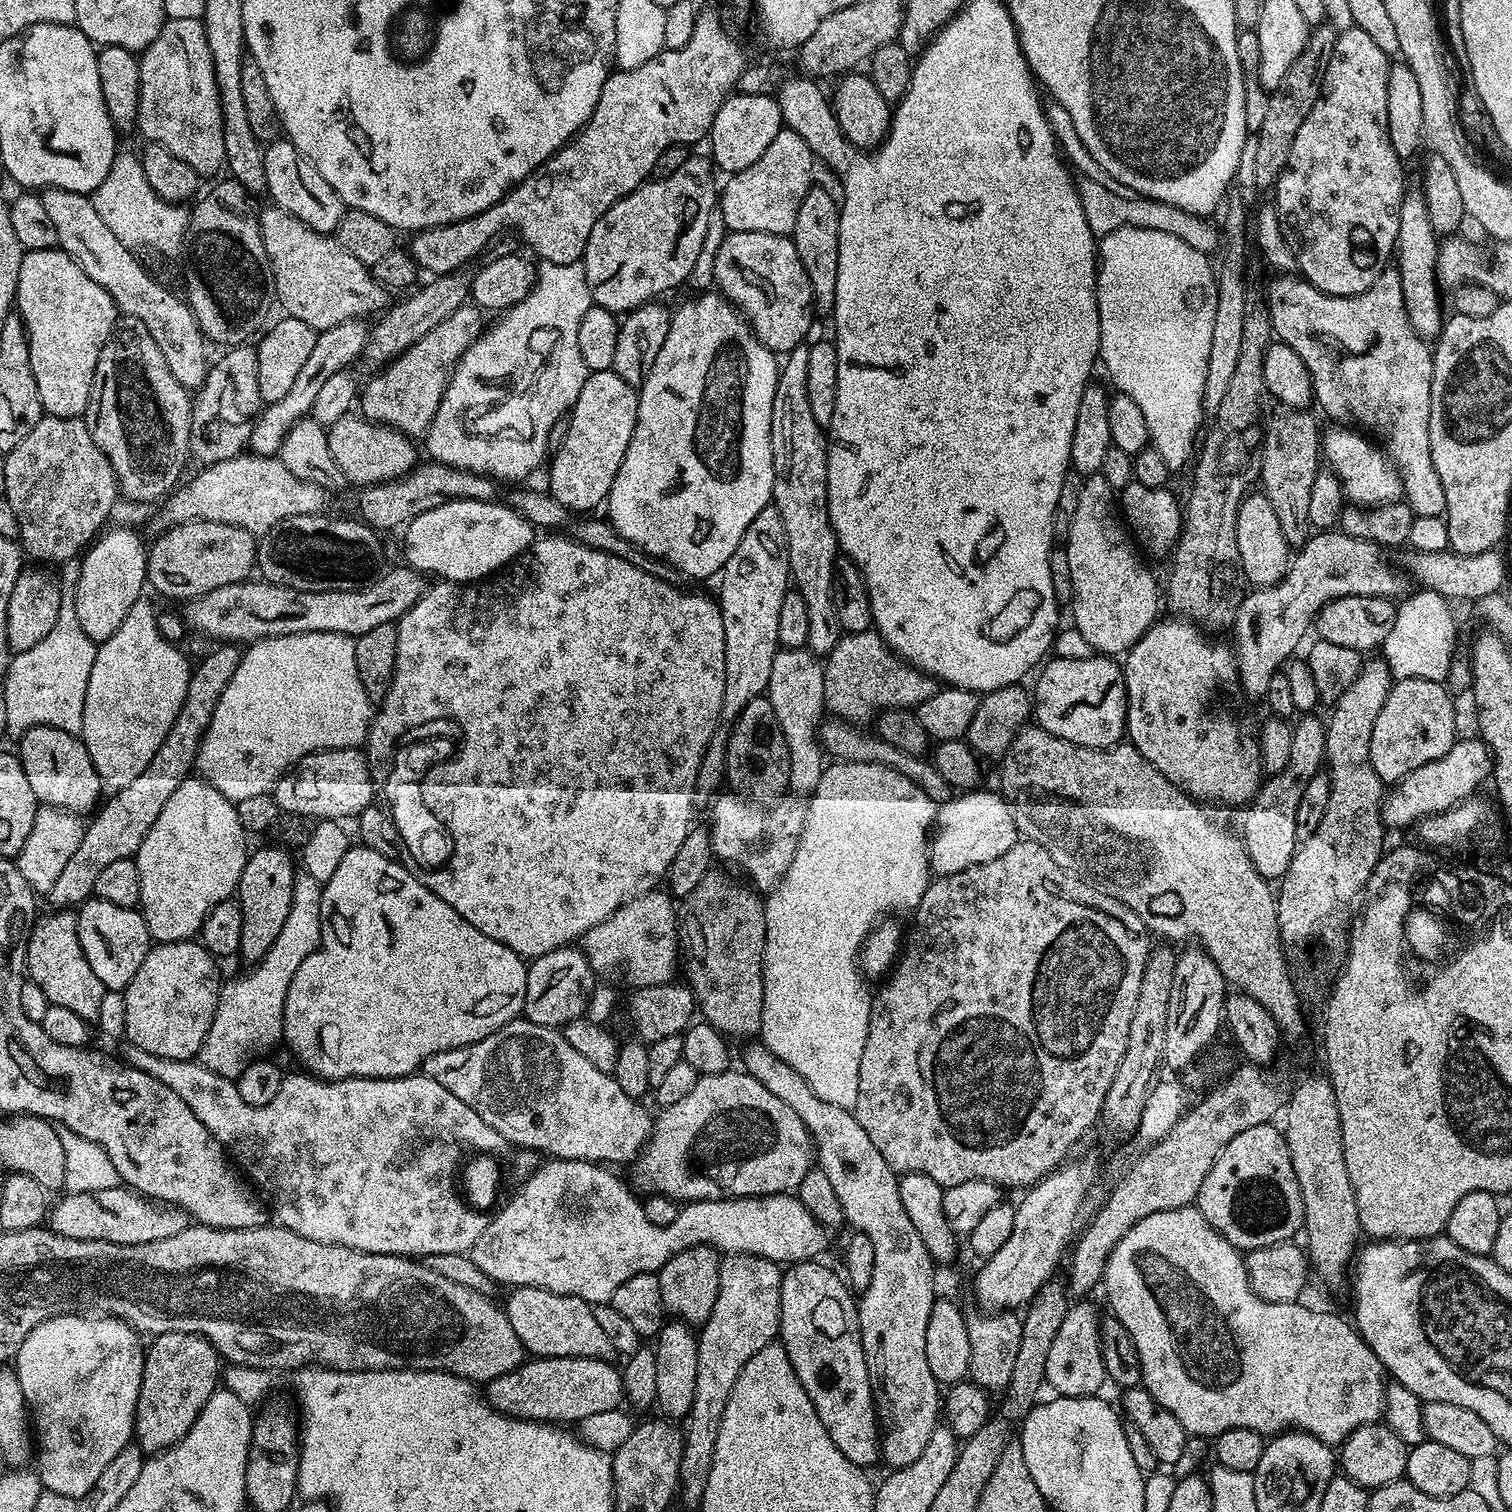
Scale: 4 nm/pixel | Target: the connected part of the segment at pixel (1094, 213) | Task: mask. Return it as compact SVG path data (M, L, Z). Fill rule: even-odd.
M1084 176L1076 180L1076 189L1082 202L1082 214L1086 214L1086 226L1090 226L1097 238L1114 234L1114 230L1122 230L1126 226L1138 226L1144 230L1162 230L1164 234L1174 234L1174 238L1182 238L1182 242L1187 242L1194 246L1194 250L1205 254L1212 254L1219 244L1221 247L1222 232L1211 224L1213 221L1209 217L1190 214L1186 210L1178 210L1178 206L1170 206L1166 202L1158 202L1145 196L1122 198L1093 178Z

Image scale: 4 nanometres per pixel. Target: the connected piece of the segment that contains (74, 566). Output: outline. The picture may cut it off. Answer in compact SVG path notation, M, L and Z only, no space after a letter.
M75 558L65 561L62 570L64 572L59 573L61 609L58 610L54 628L30 650L22 650L13 655L8 662L8 671L2 676L9 737L19 738L34 726L66 730L71 736L80 736L82 730L86 682L90 682L90 669L94 667L98 644L86 638L86 630L82 630L76 613L76 583L80 577L80 560Z

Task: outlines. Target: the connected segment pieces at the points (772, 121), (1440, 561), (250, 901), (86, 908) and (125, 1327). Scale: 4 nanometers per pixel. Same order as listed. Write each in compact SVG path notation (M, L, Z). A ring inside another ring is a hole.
M736 92L722 102L718 114L714 114L712 128L708 132L707 143L712 143L710 159L721 173L731 174L746 170L746 166L754 166L770 142L778 138L780 129L784 127L779 99L775 95L742 94Z
M1408 550L1402 568L1415 583L1416 580L1420 583L1417 585L1429 592L1437 592L1453 601L1478 602L1484 596L1495 596L1503 589L1500 587L1504 584L1504 560L1498 553L1499 551L1493 550L1477 556L1460 556L1451 550L1434 554Z
M279 846L260 848L251 853L242 870L242 878L238 889L238 901L242 914L242 932L239 958L245 960L245 965L256 964L274 946L274 938L282 930L286 922L286 914L290 914L294 882L298 875L298 868L292 865L293 853L289 849Z
M89 898L79 905L76 921L78 942L82 942L82 954L86 954L86 962L90 962L94 974L98 974L107 991L123 992L130 978L138 974L138 966L142 966L148 949L154 943L143 912L136 908L114 906L114 902Z
M69 1314L66 1316L55 1316L30 1330L26 1338L15 1349L16 1364L14 1371L18 1382L22 1386L22 1394L28 1403L30 1419L34 1425L34 1440L38 1445L38 1460L40 1456L40 1468L38 1475L41 1485L45 1489L53 1491L54 1494L64 1494L75 1498L82 1497L94 1486L95 1482L101 1477L102 1472L106 1470L110 1462L114 1461L120 1451L130 1444L134 1436L136 1427L136 1407L138 1406L138 1390L142 1386L142 1366L144 1365L145 1345L140 1345L141 1337L135 1328L124 1320L117 1320L114 1316L97 1315L95 1318L89 1318L84 1314Z

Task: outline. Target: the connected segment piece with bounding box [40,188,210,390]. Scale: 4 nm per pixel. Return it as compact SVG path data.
M49 188L40 197L46 214L58 233L56 241L61 251L76 260L86 270L86 274L102 286L110 294L110 298L114 298L117 313L134 318L142 326L146 326L146 330L150 330L150 338L158 342L158 350L162 350L162 358L166 358L166 366L170 366L170 374L178 378L182 387L189 390L200 389L204 385L210 364L207 359L204 361L206 341L194 314L188 309L188 301L177 293L176 297L166 285L148 274L135 257L137 255L107 228L89 195Z

